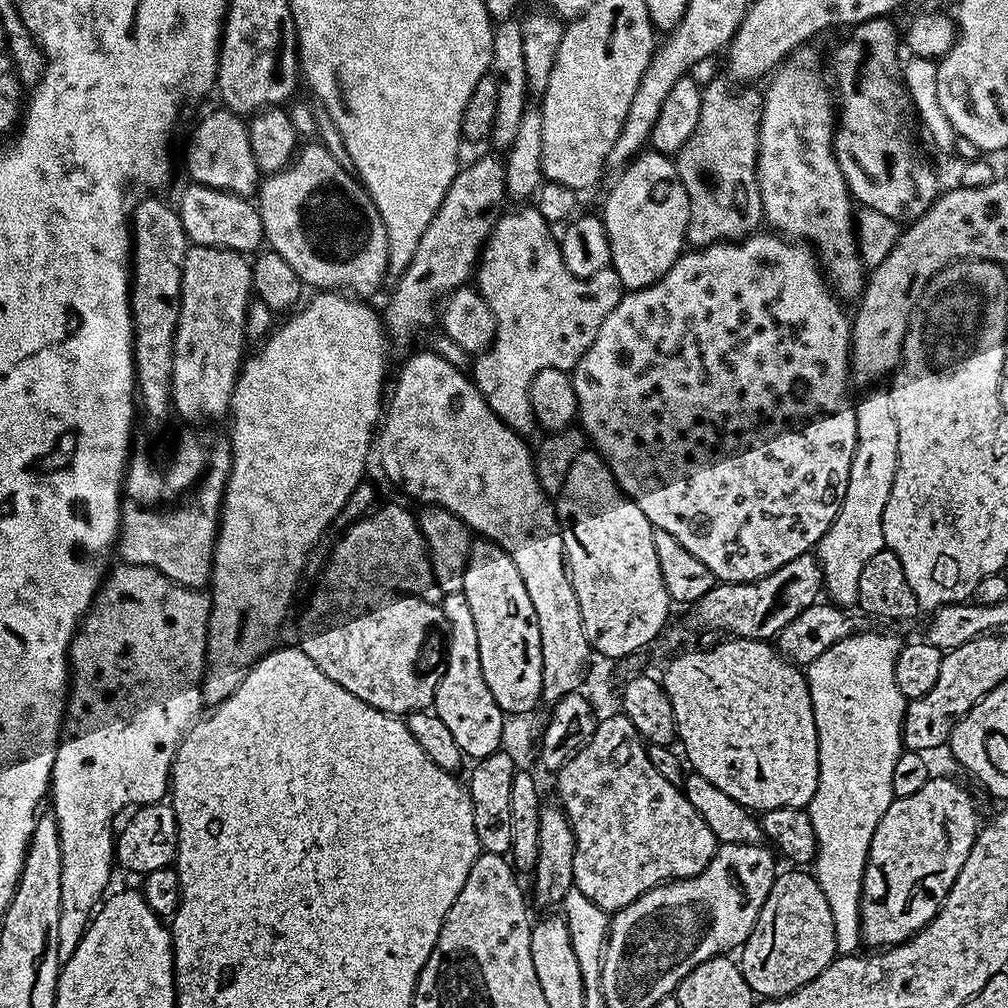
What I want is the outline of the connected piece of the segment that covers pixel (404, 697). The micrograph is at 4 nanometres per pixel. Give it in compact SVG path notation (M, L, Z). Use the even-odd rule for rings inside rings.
M388 504L385 508L377 507L375 510L369 511L367 514L360 517L359 520L351 521L347 525L348 529L344 532L344 537L336 544L336 549L332 552L332 557L328 560L328 565L324 568L324 577L320 580L320 585L312 592L312 597L308 600L308 605L304 608L304 613L300 616L300 640L298 640L298 647L310 658L310 662L314 662L314 666L318 666L318 670L322 670L322 674L326 674L326 678L330 678L334 682L338 682L338 686L342 686L346 690L350 690L350 694L354 694L354 698L362 698L362 702L366 702L370 706L374 706L379 712L387 712L389 716L397 718L407 717L409 712L423 712L431 709L436 703L436 680L433 677L423 676L422 673L416 669L416 663L420 660L420 651L424 648L424 639L428 636L428 631L435 626L436 623L441 623L442 620L442 593L438 582L435 580L435 574L432 572L432 563L429 560L429 551L425 547L424 536L420 532L420 526L415 515L408 513L406 509L400 504Z

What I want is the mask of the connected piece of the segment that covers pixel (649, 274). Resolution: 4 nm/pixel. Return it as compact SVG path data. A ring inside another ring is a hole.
M644 150L629 164L604 200L602 219L610 242L610 266L625 289L635 290L662 279L685 251L690 202L675 163L665 153Z

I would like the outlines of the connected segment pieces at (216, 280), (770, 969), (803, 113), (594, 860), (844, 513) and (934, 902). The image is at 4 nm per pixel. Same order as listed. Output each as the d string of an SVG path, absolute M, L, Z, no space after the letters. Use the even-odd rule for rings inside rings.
M210 244L189 247L182 268L180 317L172 363L172 407L186 419L216 420L219 416L229 415L232 392L236 389L236 379L241 374L246 356L244 327L248 324L248 299L253 299L253 296L252 266L245 253Z
M781 871L779 875L777 875L776 880L770 886L770 894L766 894L766 902L758 914L758 922L754 922L754 930L748 935L748 941L739 949L740 956L738 955L738 963L742 974L746 978L746 982L752 987L753 993L760 998L785 996L794 990L798 990L802 986L806 986L806 982L818 978L818 974L822 974L822 970L826 970L826 966L830 966L830 962L835 960L838 955L836 951L836 939L834 938L834 914L830 914L830 902L826 902L826 894L822 894L822 886L816 881L815 875L813 875L811 871L792 871L796 872Z
M785 63L771 77L772 85L762 92L764 109L760 119L760 157L756 160L756 181L760 184L764 220L772 223L773 225L769 225L777 233L811 245L822 261L823 271L835 295L844 302L855 301L864 290L866 269L860 258L858 236L854 231L854 212L852 216L854 201L834 151L834 129L838 123L838 108L830 88L828 93L823 78L814 69L791 63Z
M622 714L599 721L592 736L569 757L560 770L555 773L554 779L556 779L556 792L560 795L558 803L568 816L576 843L574 850L574 887L582 890L582 894L586 894L586 898L590 898L590 902L594 902L594 906L602 906L602 910L606 913L611 914L630 906L630 902L634 902L639 896L649 892L650 889L657 888L659 884L666 884L669 880L685 880L691 876L702 874L702 870L706 870L706 866L714 858L718 847L714 830L710 830L710 826L706 826L704 816L698 814L698 810L694 810L694 806L690 806L690 802L685 798L683 791L677 785L668 782L662 774L658 774L657 770L654 770L649 758L647 758L645 741L641 740L638 730L634 730L634 722L630 722L630 718L626 718Z
M887 390L872 392L869 396L859 397L856 404L856 449L854 462L850 462L850 482L846 486L844 500L838 514L826 530L826 534L816 545L814 552L824 570L823 591L827 599L837 606L852 606L858 601L858 578L866 562L874 554L885 551L882 534L882 510L886 510L886 498L890 498L890 486L894 486L894 474L898 466L898 422L894 422L894 402Z
M933 775L916 793L893 799L886 814L882 814L882 822L878 822L878 830L874 830L862 878L860 939L865 945L869 944L869 949L883 950L900 944L933 920L944 905L946 894L950 894L966 862L966 854L970 854L977 831L976 808L967 790L944 776Z

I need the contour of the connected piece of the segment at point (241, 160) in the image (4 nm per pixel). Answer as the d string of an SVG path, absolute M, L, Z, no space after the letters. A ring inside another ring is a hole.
M218 106L208 113L192 132L186 154L186 166L193 183L219 188L229 193L251 197L261 183L260 168L256 165L257 149L248 137L248 124L237 113Z

